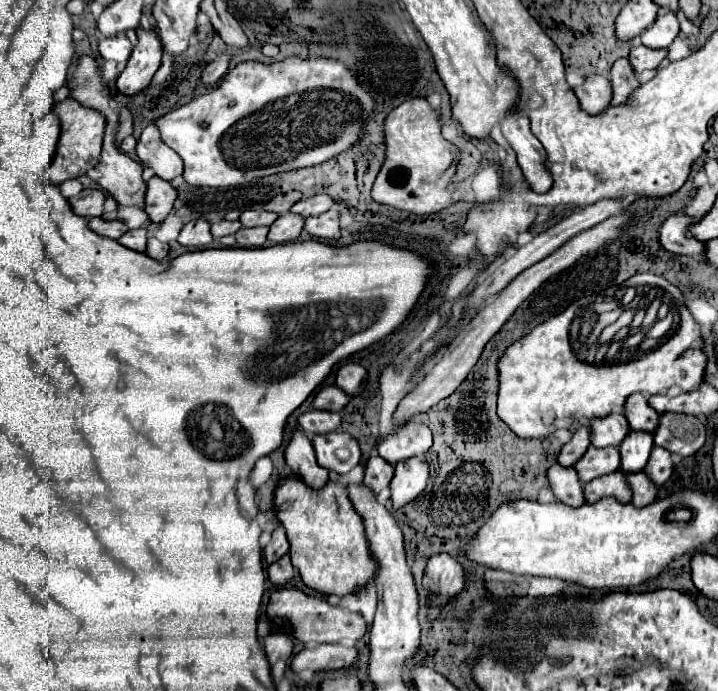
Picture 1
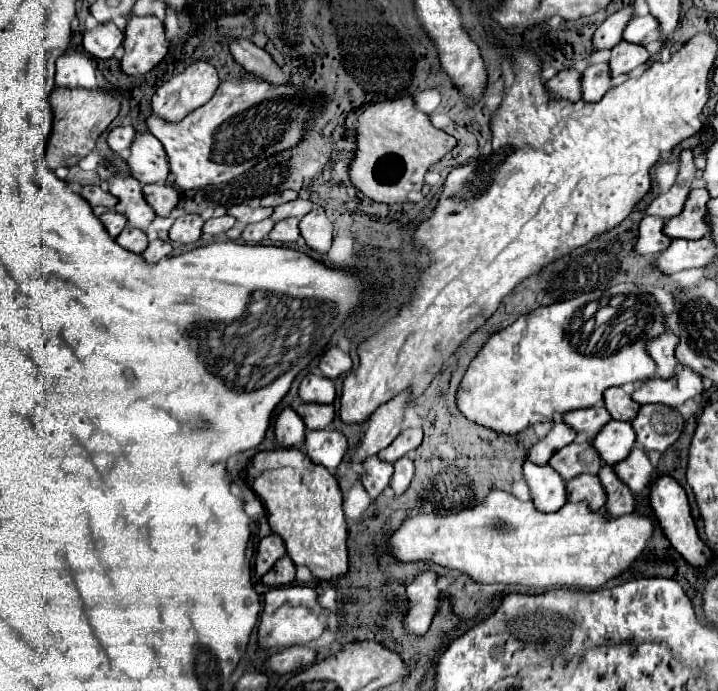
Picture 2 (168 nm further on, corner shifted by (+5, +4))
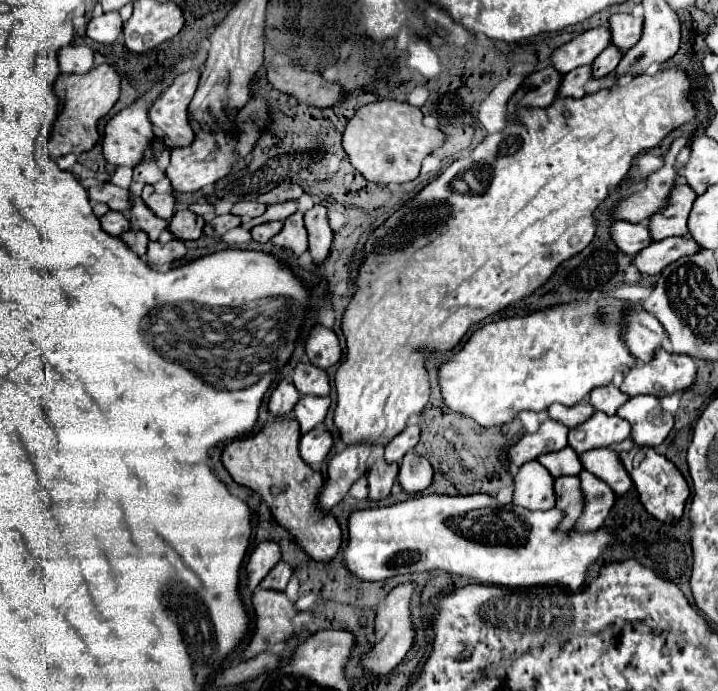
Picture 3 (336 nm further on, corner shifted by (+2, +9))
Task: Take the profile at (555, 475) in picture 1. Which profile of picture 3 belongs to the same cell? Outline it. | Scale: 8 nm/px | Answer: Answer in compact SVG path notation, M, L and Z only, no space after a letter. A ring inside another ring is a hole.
M536 459L524 463L514 475L514 505L530 511L546 511L556 507L554 477Z

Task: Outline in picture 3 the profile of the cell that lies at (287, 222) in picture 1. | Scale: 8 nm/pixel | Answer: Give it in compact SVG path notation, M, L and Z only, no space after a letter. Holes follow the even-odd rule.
M296 211L294 215L290 215L284 221L282 231L272 239L272 243L274 245L280 245L280 247L288 247L296 255L302 255L308 249L306 229L304 229L304 215L300 211Z

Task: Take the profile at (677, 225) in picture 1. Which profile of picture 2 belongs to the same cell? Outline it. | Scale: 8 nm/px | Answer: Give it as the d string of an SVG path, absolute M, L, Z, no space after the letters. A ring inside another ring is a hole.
M645 216L639 224L639 238L635 244L635 252L641 256L653 256L663 252L671 238L663 234L663 220L661 218L651 218Z

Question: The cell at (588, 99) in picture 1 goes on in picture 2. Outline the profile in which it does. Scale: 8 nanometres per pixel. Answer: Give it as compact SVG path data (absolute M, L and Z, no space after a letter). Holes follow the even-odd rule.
M561 70L557 76L553 76L551 80L545 80L545 90L553 96L553 98L565 98L571 102L579 100L579 78L581 72L577 70Z

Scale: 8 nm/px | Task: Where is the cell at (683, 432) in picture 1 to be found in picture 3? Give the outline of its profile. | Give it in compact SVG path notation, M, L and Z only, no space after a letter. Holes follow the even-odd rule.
M632 397L618 409L618 415L632 425L630 437L636 445L658 447L674 427L674 415L662 409L658 397Z

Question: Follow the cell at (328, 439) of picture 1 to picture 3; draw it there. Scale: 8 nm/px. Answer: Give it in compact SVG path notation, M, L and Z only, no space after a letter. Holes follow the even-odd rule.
M314 427L310 433L302 435L300 439L300 455L302 459L314 467L314 469L320 469L322 461L328 457L330 449L334 445L334 437L332 433L326 429L326 427Z

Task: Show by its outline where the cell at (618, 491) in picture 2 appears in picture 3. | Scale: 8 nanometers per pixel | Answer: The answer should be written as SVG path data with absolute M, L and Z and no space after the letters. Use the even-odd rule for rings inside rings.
M588 471L580 473L580 481L582 481L584 497L586 497L586 507L584 507L582 517L574 525L574 529L594 531L594 529L602 527L602 523L608 517L610 509L614 507L618 495L610 487L606 487L602 479L594 477Z

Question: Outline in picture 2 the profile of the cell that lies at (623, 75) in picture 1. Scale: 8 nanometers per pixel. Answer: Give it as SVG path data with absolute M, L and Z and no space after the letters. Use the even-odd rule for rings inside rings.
M607 62L603 64L591 64L581 76L581 100L585 102L597 102L605 96L605 92L611 88L609 86L609 66Z

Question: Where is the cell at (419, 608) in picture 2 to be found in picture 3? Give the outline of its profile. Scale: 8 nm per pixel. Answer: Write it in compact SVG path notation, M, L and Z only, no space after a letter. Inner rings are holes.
M402 583L398 587L394 587L388 597L384 599L384 603L378 605L376 609L376 635L374 635L374 651L368 653L364 657L364 667L370 669L376 675L386 675L390 673L402 659L404 655L412 649L414 645L414 623L412 623L412 613L410 613L410 601L412 595L418 593L418 585L416 583Z

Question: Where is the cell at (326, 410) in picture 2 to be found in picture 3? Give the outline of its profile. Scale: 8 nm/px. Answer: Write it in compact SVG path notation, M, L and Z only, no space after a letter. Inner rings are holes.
M302 395L300 401L294 407L294 417L300 423L300 431L308 433L314 429L320 421L324 421L328 409L330 409L330 397L314 397L314 395Z

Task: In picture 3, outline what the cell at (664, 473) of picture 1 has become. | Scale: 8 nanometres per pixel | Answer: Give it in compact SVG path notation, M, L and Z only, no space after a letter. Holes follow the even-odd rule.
M592 449L582 453L580 459L582 465L590 473L606 481L616 495L624 495L632 487L632 479L620 461L620 455L614 449Z

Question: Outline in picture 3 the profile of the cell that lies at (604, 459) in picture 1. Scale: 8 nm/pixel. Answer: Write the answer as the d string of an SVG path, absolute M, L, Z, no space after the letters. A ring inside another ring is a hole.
M564 447L554 453L546 453L538 457L538 461L550 471L552 477L562 477L562 475L578 475L582 471L582 461L580 455L574 453L574 449Z

